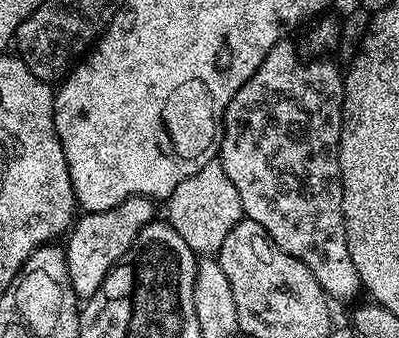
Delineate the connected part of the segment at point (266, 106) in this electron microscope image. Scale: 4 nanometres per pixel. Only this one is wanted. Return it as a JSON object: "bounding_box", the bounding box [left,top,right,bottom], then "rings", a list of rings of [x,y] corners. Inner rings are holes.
{"bounding_box":[219,41,363,303],"rings":[[[277,41],[277,42],[274,42],[274,44],[273,44],[273,48],[272,48],[272,49],[271,49],[271,53],[267,53],[267,54],[266,54],[266,55],[265,55],[265,56],[264,56],[264,57],[263,57],[263,61],[262,61],[262,62],[261,62],[261,63],[259,63],[259,64],[257,64],[257,68],[256,68],[256,69],[254,69],[254,71],[253,71],[253,72],[252,72],[252,73],[251,73],[251,74],[250,74],[250,76],[249,76],[249,78],[248,78],[248,79],[246,79],[246,80],[244,80],[244,82],[242,82],[242,85],[241,85],[241,88],[240,88],[240,89],[239,89],[239,93],[235,93],[235,94],[234,94],[234,95],[233,95],[233,96],[232,96],[232,97],[231,97],[231,101],[230,101],[230,102],[229,102],[229,103],[227,103],[227,104],[226,104],[226,105],[225,105],[225,130],[224,130],[224,131],[222,131],[222,132],[221,132],[221,134],[220,134],[220,136],[219,136],[219,162],[221,162],[221,164],[222,164],[222,165],[223,165],[223,169],[224,169],[224,170],[225,170],[225,172],[226,172],[226,173],[227,173],[227,177],[231,177],[231,185],[235,185],[235,190],[237,190],[237,192],[239,192],[239,201],[240,201],[240,202],[241,202],[241,210],[242,210],[242,212],[243,212],[243,215],[244,215],[244,218],[246,218],[246,219],[250,219],[250,220],[251,220],[251,221],[255,221],[255,222],[256,222],[256,223],[258,223],[258,224],[259,224],[259,225],[263,225],[263,229],[264,229],[264,230],[265,230],[265,232],[266,232],[266,233],[267,233],[267,234],[268,234],[268,235],[269,235],[269,240],[271,240],[271,242],[273,242],[273,243],[274,243],[274,245],[276,245],[276,246],[277,246],[277,247],[278,247],[278,248],[279,248],[279,249],[283,249],[283,253],[287,253],[287,254],[288,254],[288,255],[290,255],[290,256],[291,256],[291,257],[295,257],[295,258],[296,258],[296,259],[298,259],[298,260],[299,260],[299,261],[303,261],[303,265],[307,265],[307,269],[311,269],[311,273],[312,273],[312,274],[313,274],[313,276],[314,276],[314,277],[315,277],[315,281],[319,281],[319,285],[320,285],[320,286],[321,286],[321,287],[322,287],[322,288],[323,288],[323,290],[325,290],[325,293],[326,293],[326,296],[328,296],[328,298],[329,298],[329,299],[330,299],[330,300],[333,300],[333,301],[336,301],[336,299],[338,299],[338,301],[339,301],[339,302],[341,302],[341,303],[345,303],[345,302],[347,302],[347,301],[348,301],[348,299],[353,299],[353,298],[355,298],[355,297],[356,297],[356,295],[357,295],[357,294],[359,294],[359,293],[360,293],[360,294],[362,294],[362,291],[363,291],[363,288],[362,288],[362,286],[361,286],[361,278],[360,278],[360,277],[359,277],[359,273],[358,273],[358,272],[357,272],[357,270],[356,270],[356,269],[355,269],[355,261],[351,261],[351,253],[350,253],[350,252],[349,252],[349,250],[348,250],[348,249],[347,249],[347,233],[346,233],[346,232],[345,232],[345,214],[344,214],[344,213],[343,213],[343,181],[342,181],[342,180],[341,180],[341,170],[340,170],[340,169],[339,169],[339,141],[340,141],[340,140],[341,140],[341,114],[342,114],[342,113],[343,113],[343,97],[344,97],[344,96],[345,96],[345,76],[344,76],[344,74],[343,74],[343,71],[342,71],[342,68],[340,68],[340,69],[339,69],[339,68],[337,68],[337,67],[336,67],[336,65],[335,65],[335,64],[333,64],[333,63],[328,63],[328,61],[327,61],[327,60],[328,60],[328,58],[325,58],[325,57],[305,57],[305,58],[309,58],[309,59],[301,59],[301,55],[302,55],[302,52],[301,52],[301,51],[300,51],[300,50],[299,50],[299,47],[298,47],[298,51],[299,51],[299,52],[297,52],[297,47],[296,47],[296,45],[295,45],[295,44],[293,44],[293,43],[289,43],[289,42],[293,42],[293,41]]]}

